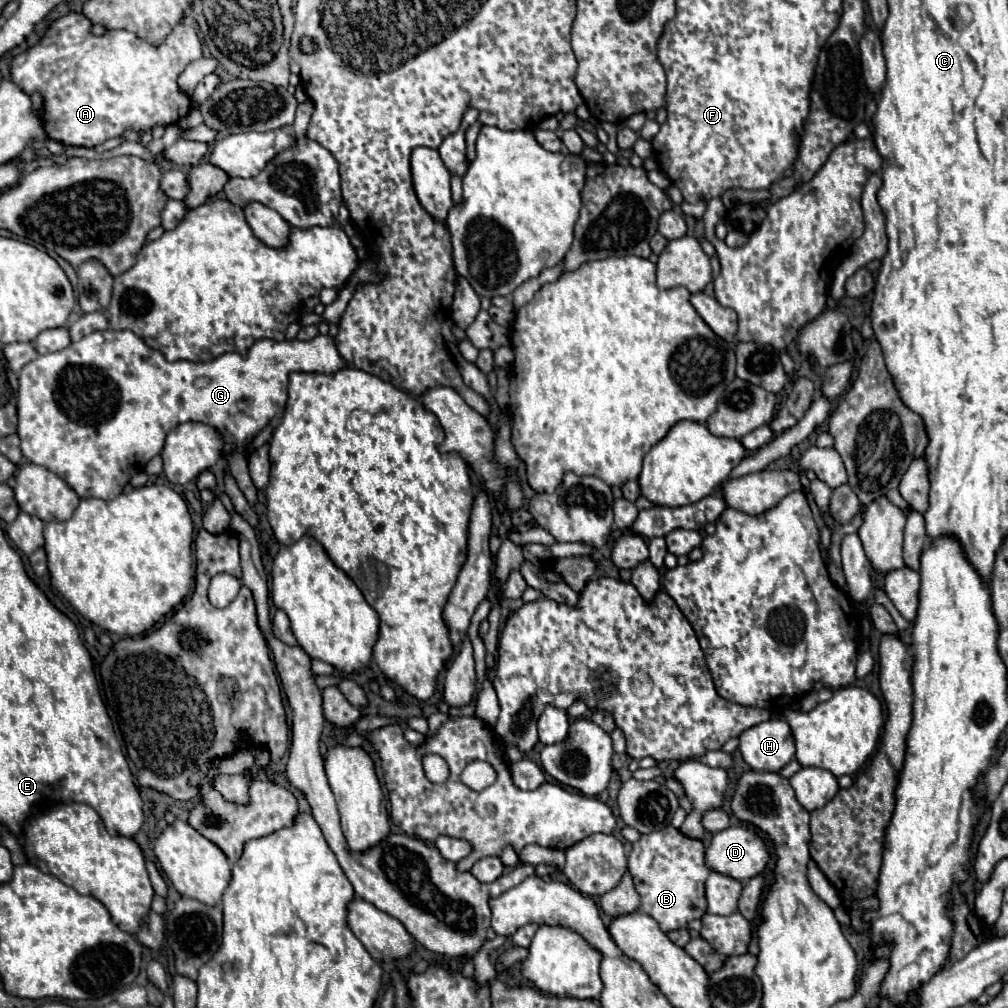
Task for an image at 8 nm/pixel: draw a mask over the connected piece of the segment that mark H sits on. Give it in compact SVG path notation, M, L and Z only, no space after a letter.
M767 720L751 726L739 736L739 750L753 770L779 772L789 760L793 760L795 742L787 722Z

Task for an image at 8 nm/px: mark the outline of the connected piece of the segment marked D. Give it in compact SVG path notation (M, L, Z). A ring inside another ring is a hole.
M725 828L713 834L705 846L707 868L739 882L761 874L767 860L769 852L763 840L747 828Z

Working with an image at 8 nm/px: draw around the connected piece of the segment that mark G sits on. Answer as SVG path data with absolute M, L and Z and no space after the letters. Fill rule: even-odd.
M105 330L105 338L103 332L91 332L79 342L71 342L65 350L39 356L21 368L17 436L21 440L23 456L63 478L79 498L111 500L119 496L129 480L161 452L167 432L177 424L195 420L215 426L223 434L225 454L229 454L243 448L267 422L283 416L291 372L331 374L343 368L347 368L347 362L339 356L329 336L317 336L309 342L257 340L247 354L227 352L211 362L169 362L131 330Z

